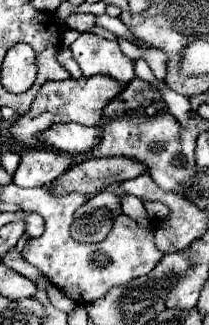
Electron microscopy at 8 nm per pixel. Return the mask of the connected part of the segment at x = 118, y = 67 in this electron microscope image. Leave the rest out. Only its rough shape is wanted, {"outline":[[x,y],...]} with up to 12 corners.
{"outline":[[82,32],[70,50],[84,76],[122,84],[134,62],[116,40]]}

